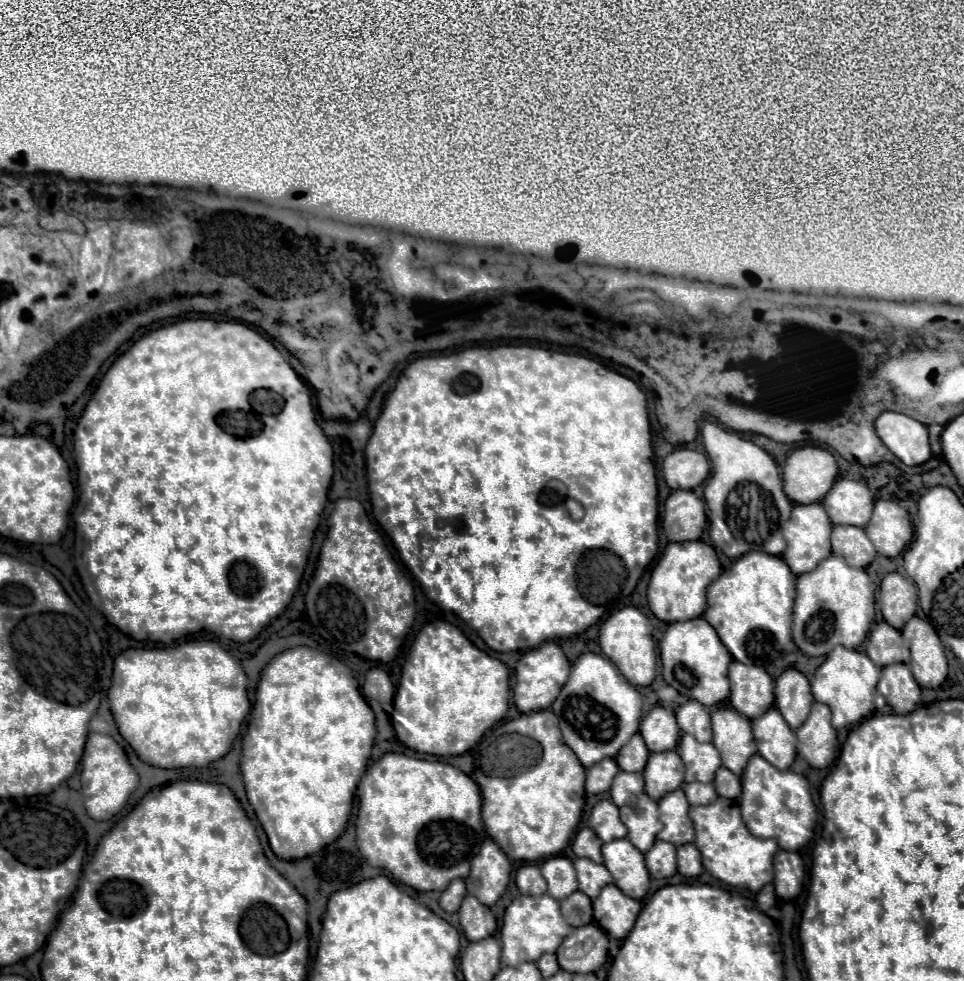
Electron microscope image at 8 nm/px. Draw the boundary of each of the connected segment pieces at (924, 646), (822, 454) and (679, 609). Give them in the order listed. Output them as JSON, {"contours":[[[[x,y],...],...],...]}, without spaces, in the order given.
{"contours":[[[[912,617],[902,635],[910,639],[910,653],[912,653],[912,675],[920,687],[936,689],[944,683],[948,675],[948,663],[944,655],[944,647],[926,619]]],[[[798,447],[784,463],[784,493],[794,503],[820,503],[836,481],[838,465],[822,447]]],[[[704,541],[668,543],[660,561],[652,569],[647,599],[650,611],[660,621],[688,621],[700,617],[706,609],[706,587],[722,573],[716,551]]]]}

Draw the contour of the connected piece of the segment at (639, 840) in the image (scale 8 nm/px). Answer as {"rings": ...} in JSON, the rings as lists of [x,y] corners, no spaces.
{"rings":[[[642,793],[636,803],[620,807],[620,821],[628,827],[628,841],[646,853],[660,831],[660,819],[656,817],[656,801]]]}

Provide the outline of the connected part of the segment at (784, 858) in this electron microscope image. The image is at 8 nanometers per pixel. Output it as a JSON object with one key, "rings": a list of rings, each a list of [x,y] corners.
{"rings":[[[778,851],[774,857],[774,871],[776,871],[774,875],[776,895],[784,901],[794,899],[800,893],[802,879],[804,879],[800,855],[790,851]]]}

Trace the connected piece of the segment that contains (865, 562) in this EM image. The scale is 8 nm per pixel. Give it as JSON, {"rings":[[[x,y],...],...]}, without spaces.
{"rings":[[[848,525],[832,529],[832,553],[844,557],[852,567],[868,567],[876,557],[876,549],[864,529]]]}

